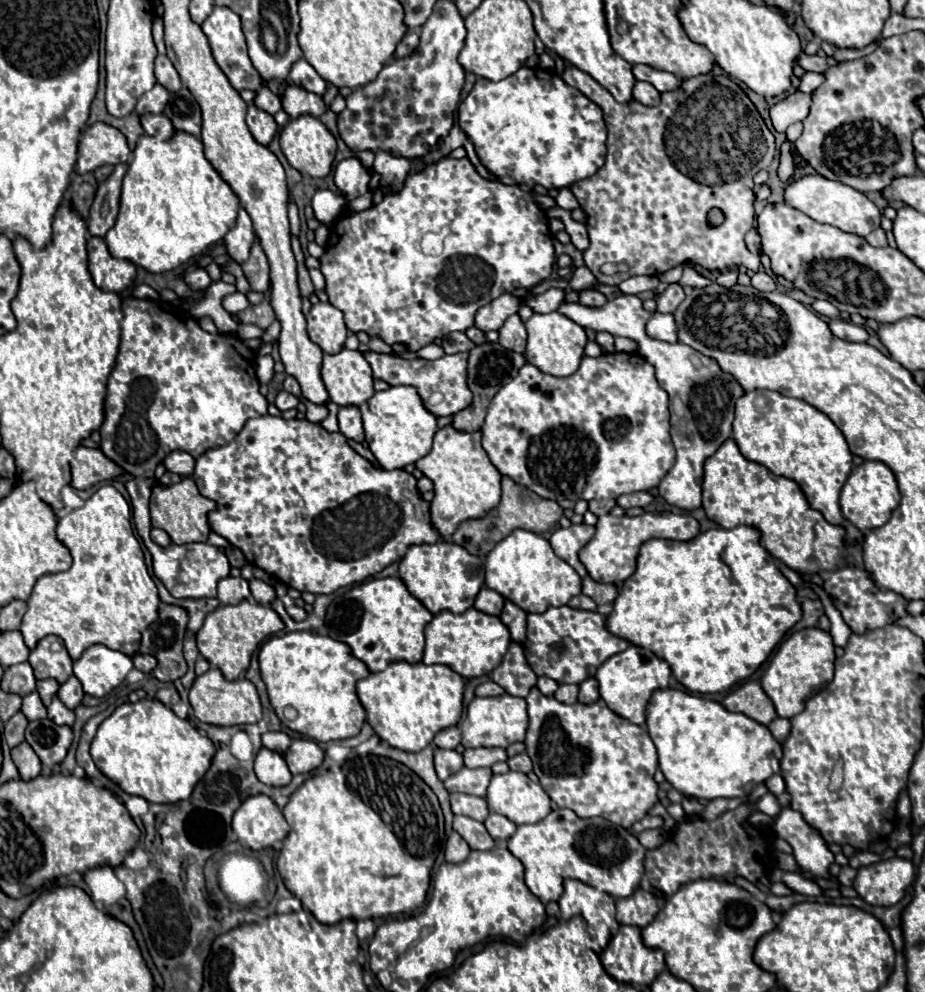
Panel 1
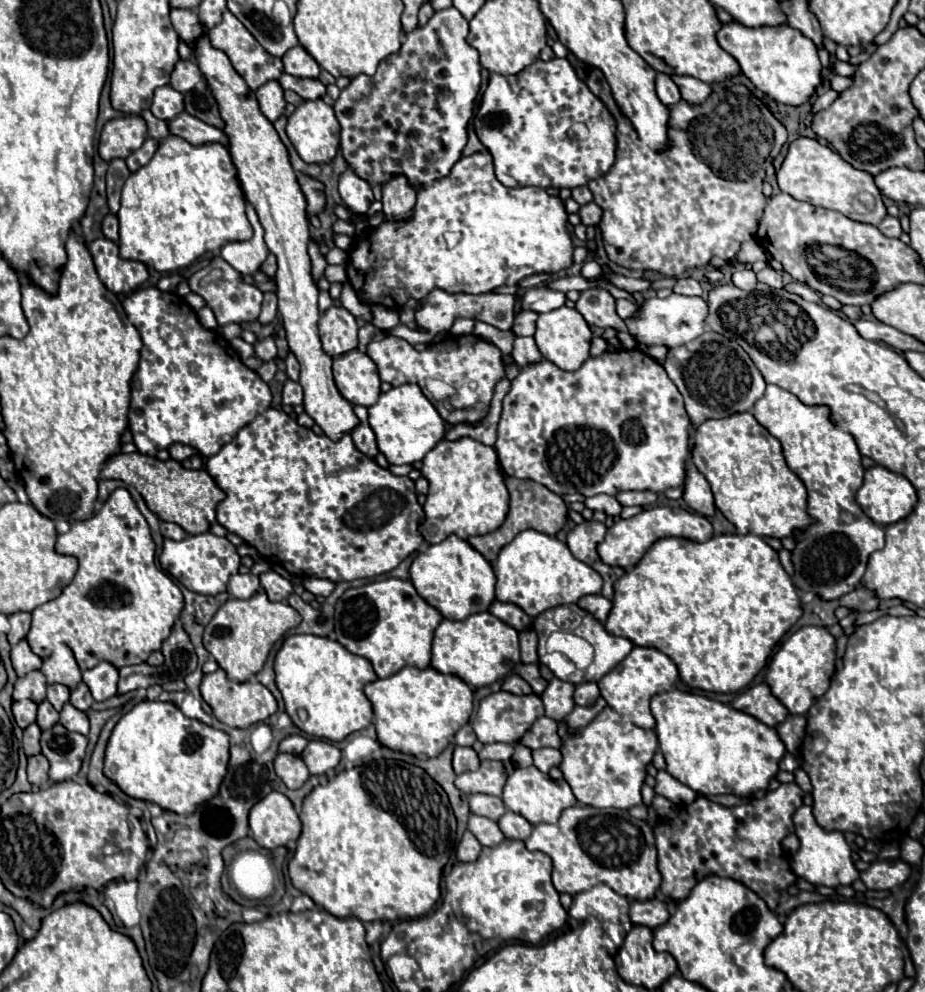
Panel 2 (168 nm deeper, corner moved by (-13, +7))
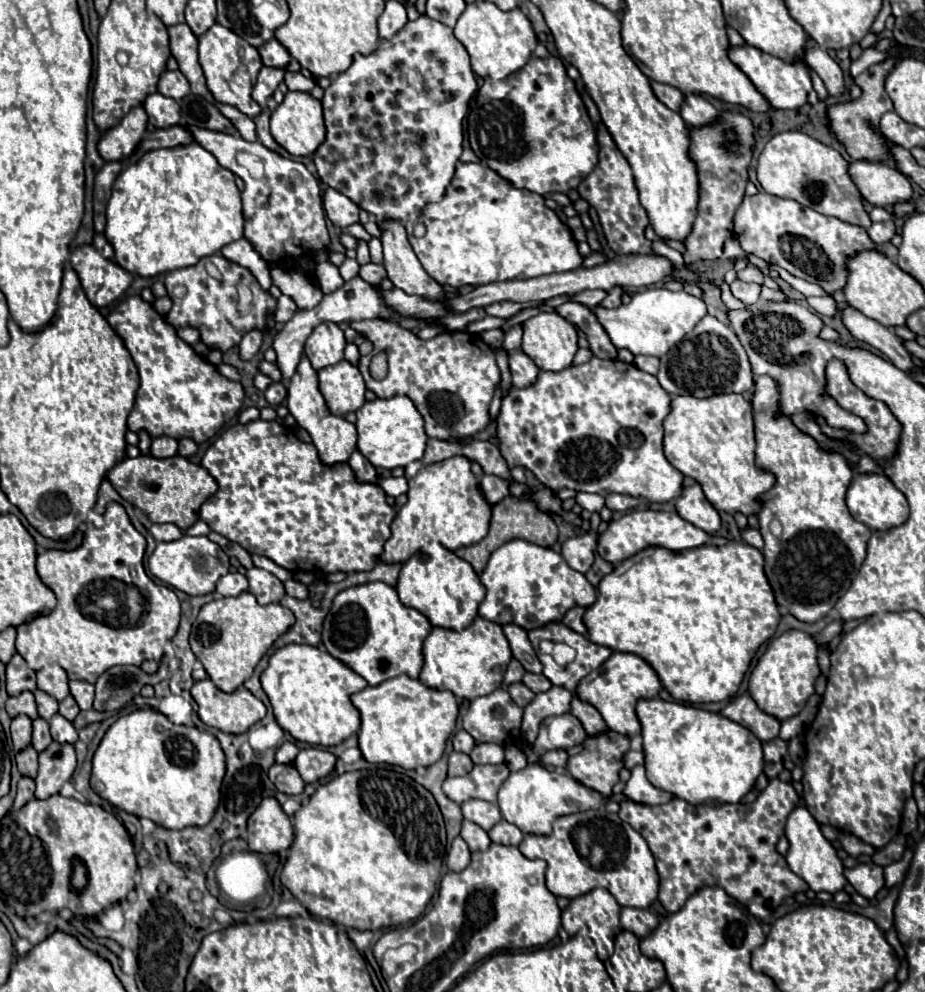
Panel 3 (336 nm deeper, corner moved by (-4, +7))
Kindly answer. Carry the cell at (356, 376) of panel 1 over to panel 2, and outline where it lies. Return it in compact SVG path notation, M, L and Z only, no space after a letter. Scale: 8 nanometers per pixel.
M351 350L347 354L335 356L333 376L341 396L353 406L361 404L369 408L377 402L381 394L379 390L381 380L377 376L377 366L361 350Z

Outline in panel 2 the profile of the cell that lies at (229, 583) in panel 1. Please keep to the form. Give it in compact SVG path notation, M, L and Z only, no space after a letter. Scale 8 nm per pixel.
M235 574L227 582L227 592L233 598L249 598L259 590L259 578L255 574Z

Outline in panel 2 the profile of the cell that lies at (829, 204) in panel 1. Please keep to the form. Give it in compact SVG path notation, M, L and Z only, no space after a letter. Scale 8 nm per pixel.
M801 136L789 144L787 156L781 168L777 170L777 184L781 192L791 194L797 200L827 210L837 210L857 222L879 226L879 222L887 216L881 192L875 186L873 176L865 170L857 170L847 160L843 160L835 150L831 150L827 144L821 144L815 138Z

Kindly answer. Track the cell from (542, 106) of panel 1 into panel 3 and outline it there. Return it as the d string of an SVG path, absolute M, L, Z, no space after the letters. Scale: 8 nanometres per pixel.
M532 56L522 70L502 80L486 78L468 114L468 138L472 150L486 166L498 172L514 188L526 188L536 194L566 194L568 190L576 188L598 164L596 128L586 112L574 80L566 74L562 60L556 56Z

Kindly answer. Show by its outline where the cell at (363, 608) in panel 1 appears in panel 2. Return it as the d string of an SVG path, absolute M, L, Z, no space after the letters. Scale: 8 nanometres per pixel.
M385 578L349 588L341 596L335 608L335 634L341 646L373 664L377 678L389 678L405 666L429 666L433 632L441 620L441 612L429 606L409 580Z

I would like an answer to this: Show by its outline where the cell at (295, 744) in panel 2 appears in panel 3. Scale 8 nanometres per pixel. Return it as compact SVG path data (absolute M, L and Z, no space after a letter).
M284 742L284 744L276 750L276 762L278 762L278 764L292 764L294 758L296 758L296 754L298 754L296 744Z

